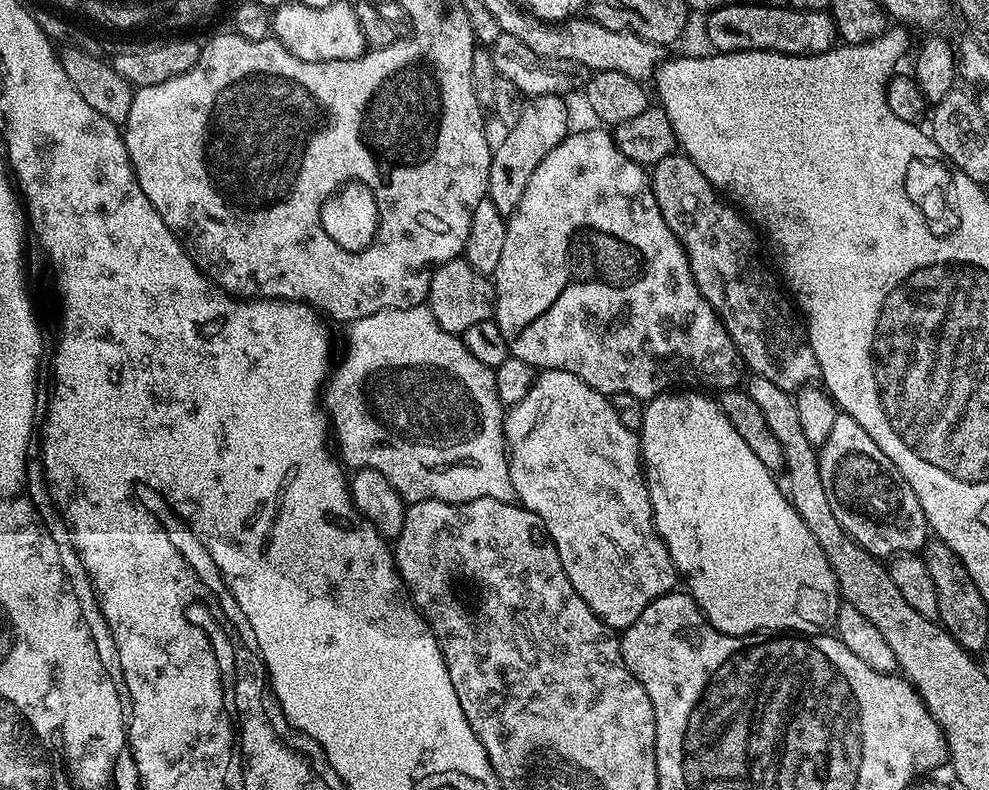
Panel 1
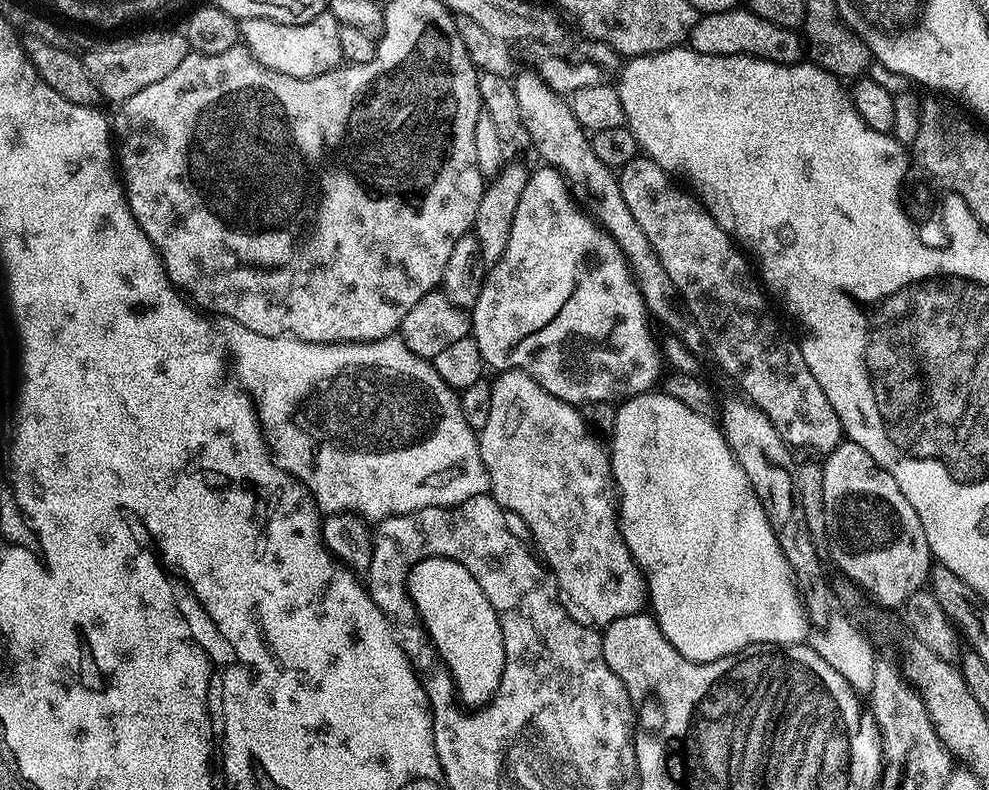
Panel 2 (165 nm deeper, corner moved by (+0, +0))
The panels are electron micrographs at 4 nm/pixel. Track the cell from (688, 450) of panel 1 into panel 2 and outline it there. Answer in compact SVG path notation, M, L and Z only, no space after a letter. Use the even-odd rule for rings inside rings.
M649 390L643 392L641 396L629 396L627 400L619 405L620 408L616 412L616 425L612 428L612 444L610 443L610 459L612 461L612 478L614 487L618 493L618 519L620 522L620 533L626 542L626 546L630 550L630 554L634 558L634 562L640 568L640 573L644 576L644 586L646 589L646 600L650 605L651 615L655 616L656 624L662 630L662 634L670 642L670 646L674 646L674 650L678 650L678 654L682 654L682 658L692 660L695 664L705 664L706 662L714 662L718 658L726 658L727 656L735 656L743 653L745 648L753 646L787 646L789 644L802 644L808 639L810 625L808 615L804 612L804 607L800 601L800 595L796 589L796 583L792 577L793 565L786 562L786 554L782 554L782 546L778 546L778 538L774 538L774 530L770 530L770 522L766 518L766 510L762 506L760 499L754 494L754 490L750 486L750 482L746 478L746 474L742 470L742 466L738 466L738 462L734 458L734 454L730 450L728 443L724 441L724 434L719 427L709 417L702 414L694 414L694 410L689 410L687 406L682 406L682 402L670 398L662 390Z

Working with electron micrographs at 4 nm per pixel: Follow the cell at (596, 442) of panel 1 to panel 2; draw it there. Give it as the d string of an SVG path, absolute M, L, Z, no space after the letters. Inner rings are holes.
M502 372L491 381L492 393L490 394L490 418L486 418L486 426L479 429L478 439L480 442L480 453L482 462L486 466L488 475L488 487L492 499L498 501L505 513L517 516L522 523L528 527L532 535L531 543L535 551L542 557L543 563L547 565L553 576L556 578L560 591L565 597L568 596L589 616L587 619L596 626L606 626L618 618L632 616L635 612L644 612L646 608L646 589L644 576L640 573L639 566L634 562L630 550L620 533L620 522L618 519L618 493L614 487L612 478L612 461L607 447L604 448L592 437L586 421L580 417L581 409L575 404L567 404L565 400L554 398L533 376L527 376L524 372Z

